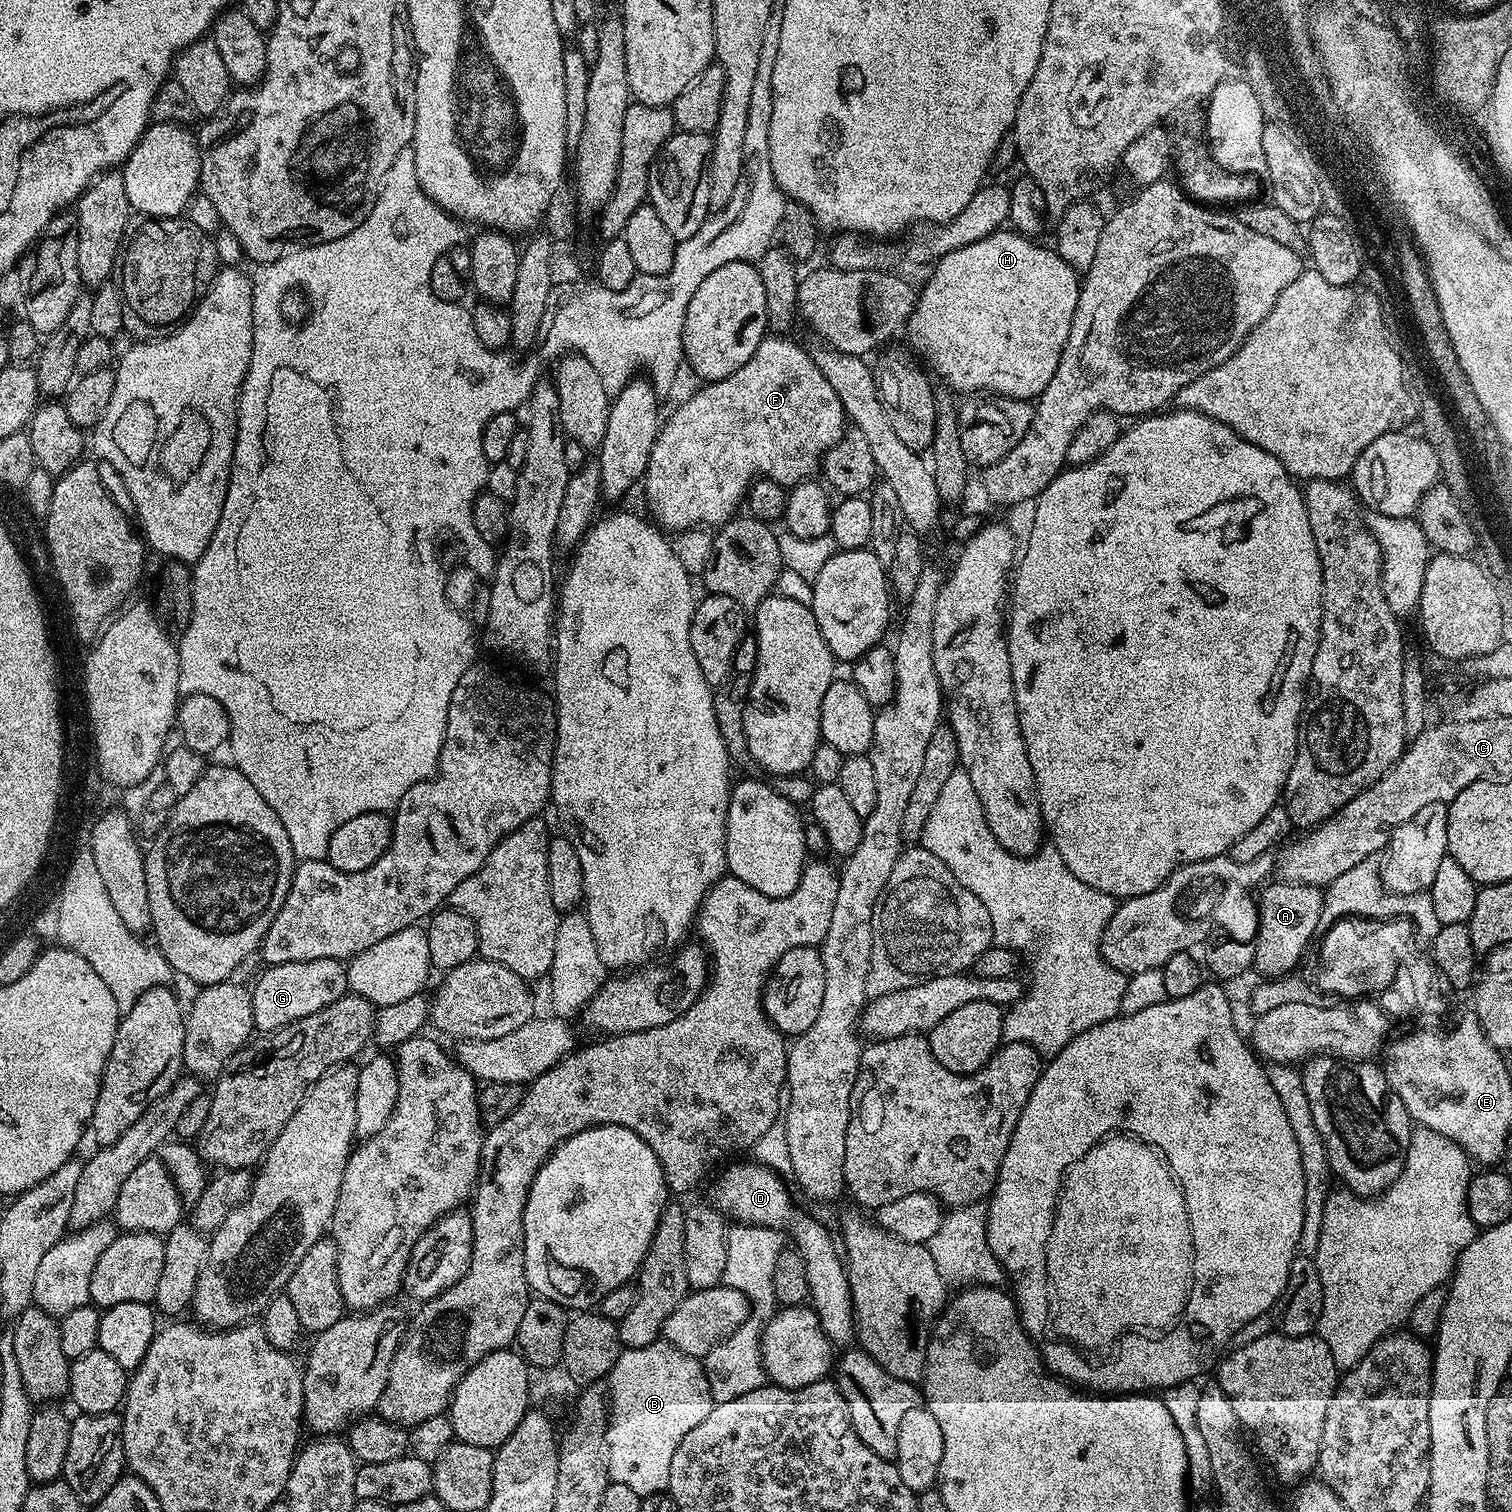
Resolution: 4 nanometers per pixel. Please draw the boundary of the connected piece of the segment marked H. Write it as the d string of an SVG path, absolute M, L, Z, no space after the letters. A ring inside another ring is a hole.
M997 230L991 232L986 238L982 238L978 242L970 242L970 246L962 246L935 261L933 268L936 269L929 274L928 281L924 284L924 290L922 288L919 291L916 308L912 311L912 317L908 319L906 333L908 332L909 342L907 341L907 343L910 345L911 351L915 355L917 352L921 356L919 359L933 373L936 371L944 379L941 381L948 388L960 394L961 392L968 392L964 394L995 394L997 396L1010 396L1014 400L1031 401L1033 398L1042 395L1050 382L1050 378L1054 378L1054 370L1058 370L1060 355L1066 346L1066 338L1070 334L1070 326L1074 318L1074 310L1078 306L1082 280L1079 275L1076 277L1075 270L1058 253L1051 252L1050 249L1035 244L1036 242L1035 239L1015 230Z

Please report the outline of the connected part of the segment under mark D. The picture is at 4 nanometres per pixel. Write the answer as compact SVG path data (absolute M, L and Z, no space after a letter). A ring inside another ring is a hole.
M759 1162L731 1164L729 1163L715 1177L717 1180L712 1188L711 1203L719 1208L725 1217L732 1219L733 1216L733 1221L757 1224L759 1228L783 1230L790 1240L792 1235L792 1240L796 1243L793 1244L795 1251L799 1252L800 1257L806 1262L808 1300L822 1330L833 1345L848 1344L851 1340L853 1343L857 1339L856 1316L852 1312L852 1291L848 1281L848 1269L842 1259L837 1241L836 1244L832 1241L831 1234L814 1217L807 1216L806 1213L796 1209L796 1204L792 1201L783 1178L776 1173L779 1171Z

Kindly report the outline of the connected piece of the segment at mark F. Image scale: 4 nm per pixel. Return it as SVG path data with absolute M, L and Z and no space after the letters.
M780 334L765 335L763 342L758 346L758 350L754 350L750 362L746 362L746 366L734 370L734 374L730 374L726 378L705 383L700 386L704 388L698 389L689 400L682 401L669 416L667 413L666 419L660 425L660 431L656 433L656 441L650 450L650 462L642 481L644 496L648 499L649 510L652 511L653 517L651 516L651 519L661 529L683 530L690 529L693 526L713 526L712 524L723 526L741 511L748 489L757 480L761 478L773 480L785 486L803 484L805 480L817 475L825 454L842 439L846 431L846 413L838 394L834 394L834 386L830 386L830 382L826 380L822 370L814 362L811 351L807 347L803 348L802 345L795 344L794 341L788 339L792 338L785 338Z

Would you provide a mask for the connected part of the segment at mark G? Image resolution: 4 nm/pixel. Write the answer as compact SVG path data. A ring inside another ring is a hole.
M314 958L310 962L286 962L273 964L263 969L265 972L256 980L256 985L251 985L252 1005L254 1006L253 1029L257 1033L276 1032L288 1024L298 1022L310 1014L318 1014L330 1002L338 1002L338 998L349 995L348 969L343 963L334 958Z

